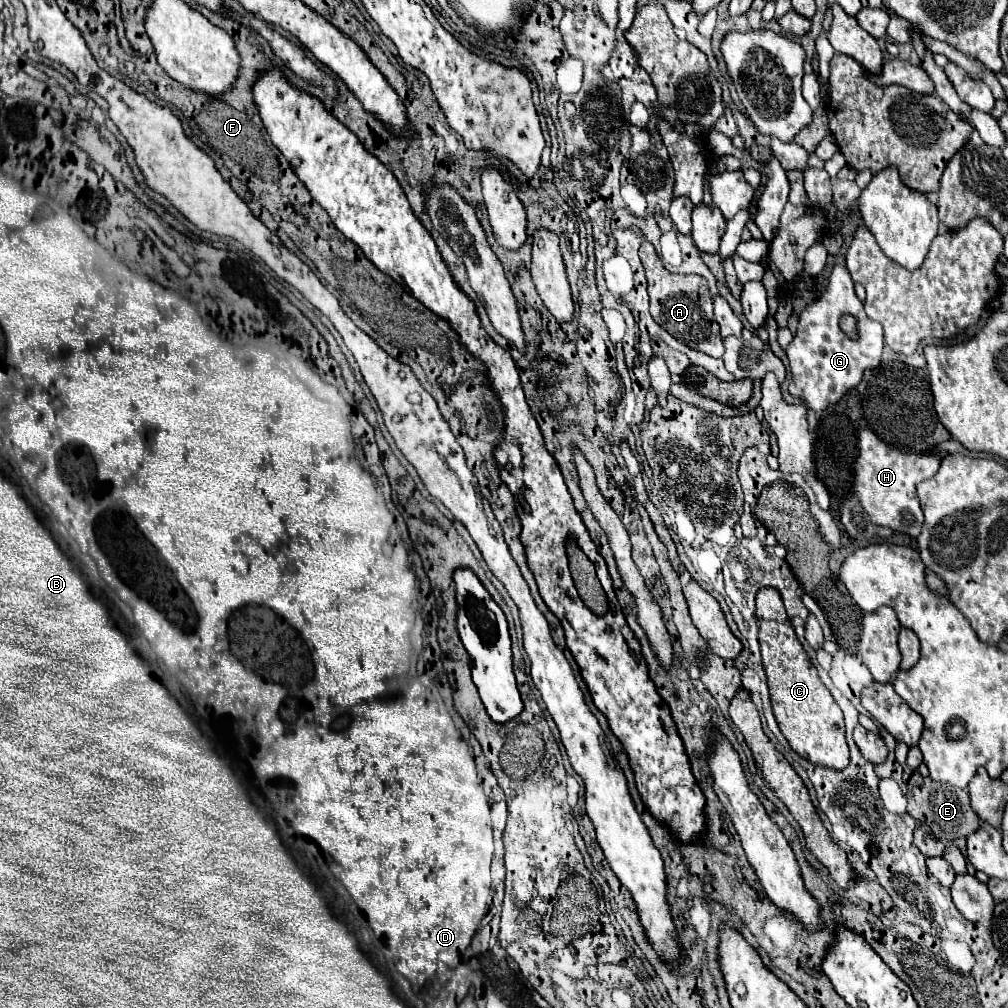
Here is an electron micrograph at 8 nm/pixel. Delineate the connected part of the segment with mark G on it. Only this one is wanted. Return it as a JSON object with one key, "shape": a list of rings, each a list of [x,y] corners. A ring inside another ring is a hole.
{"shape":[[[837,263],[829,275],[827,289],[801,311],[797,333],[785,349],[791,371],[789,393],[799,397],[807,409],[815,413],[825,411],[827,405],[837,403],[849,389],[859,385],[865,369],[875,369],[879,365],[883,345],[883,327],[865,315],[845,263]],[[845,313],[857,319],[857,341],[849,339],[839,329],[839,317]]]}

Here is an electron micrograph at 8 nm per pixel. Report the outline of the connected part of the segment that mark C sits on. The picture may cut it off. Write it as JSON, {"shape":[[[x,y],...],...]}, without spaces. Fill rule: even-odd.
{"shape":[[[759,589],[755,617],[759,619],[759,645],[763,657],[763,669],[767,675],[773,715],[781,733],[789,745],[813,765],[831,769],[845,769],[849,765],[849,749],[845,743],[843,713],[833,701],[829,689],[821,683],[817,669],[811,665],[805,649],[801,647],[791,621],[785,613],[783,601],[777,589]]]}

